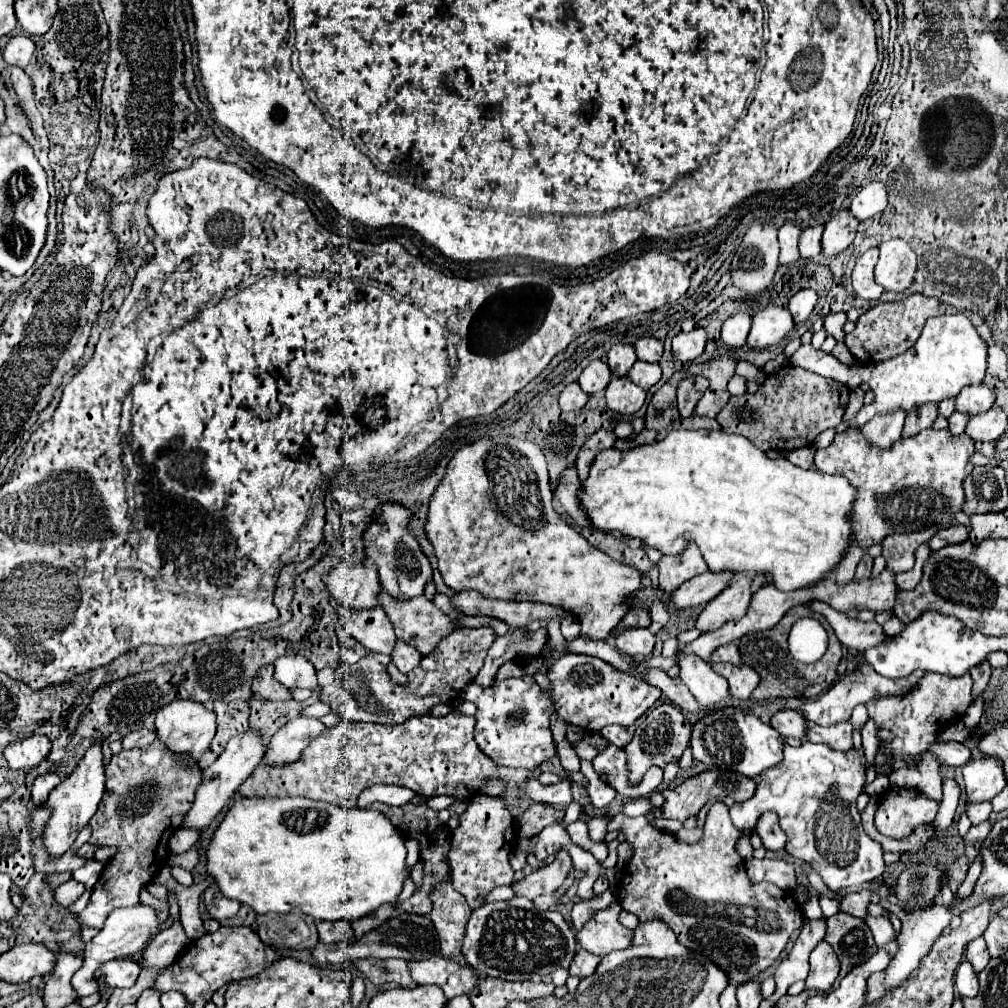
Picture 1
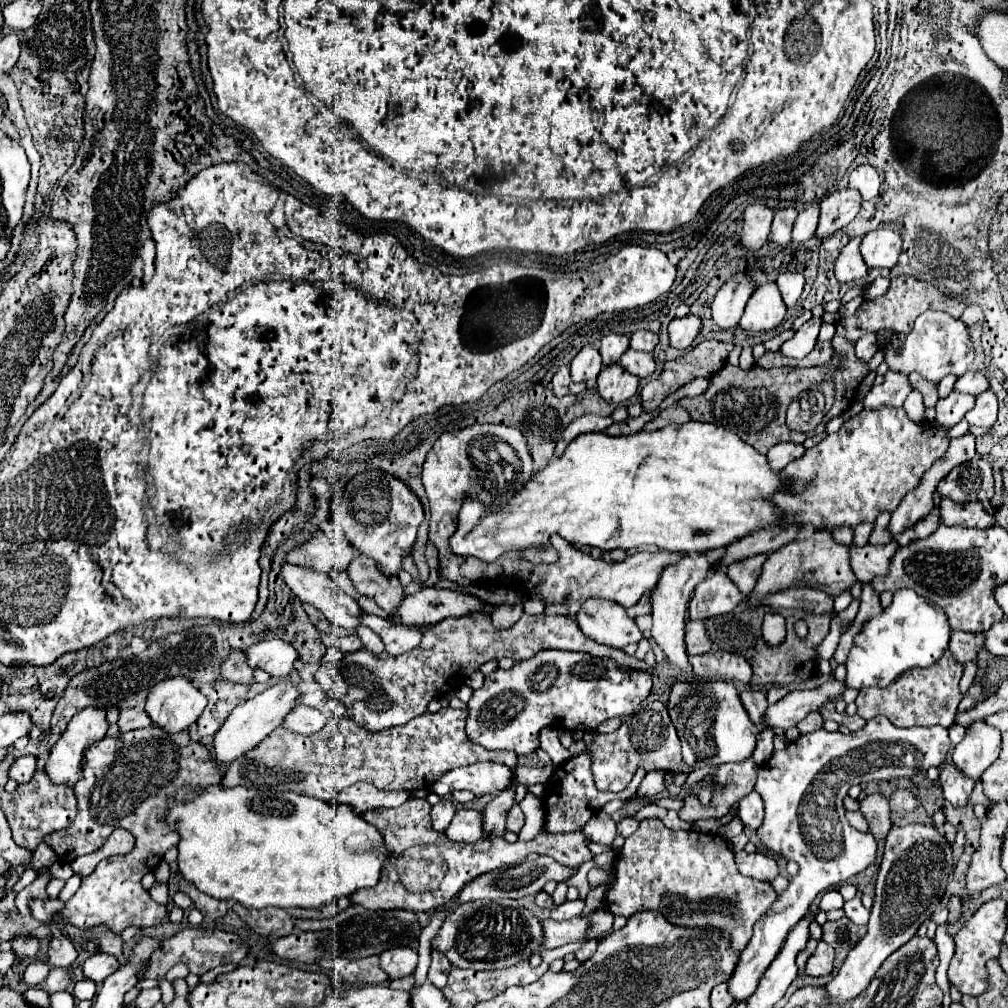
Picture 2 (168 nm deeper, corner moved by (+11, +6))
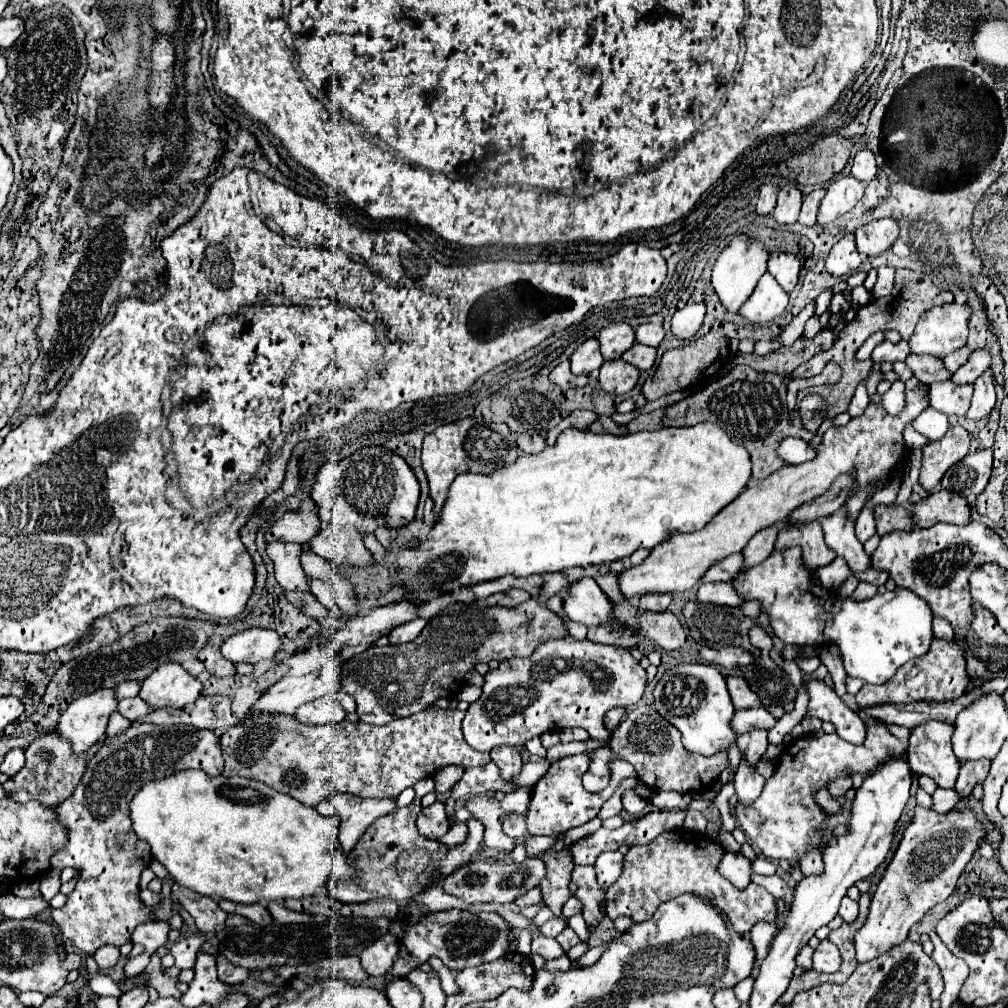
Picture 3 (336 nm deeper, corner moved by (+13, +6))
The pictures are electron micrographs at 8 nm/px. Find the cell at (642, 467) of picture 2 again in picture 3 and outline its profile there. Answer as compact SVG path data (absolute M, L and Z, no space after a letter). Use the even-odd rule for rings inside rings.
M701 422L695 426L683 426L683 428L659 428L653 432L637 432L637 434L627 434L627 436L611 436L611 434L593 434L593 432L583 432L569 428L565 430L555 446L547 446L543 452L535 456L519 456L513 466L505 466L501 470L495 470L491 476L483 474L459 474L447 494L447 502L443 506L441 518L435 522L433 530L429 532L427 542L423 548L405 548L401 550L397 558L397 566L401 568L399 574L399 584L411 586L411 600L431 600L433 596L451 592L461 586L473 586L485 580L495 580L505 574L513 576L531 576L531 574L545 574L545 572L563 572L573 566L587 566L587 564L603 564L603 562L613 562L621 560L625 556L631 556L637 548L655 548L659 542L663 542L665 532L669 530L681 530L681 532L695 532L701 530L711 522L711 518L727 506L729 500L735 500L743 488L745 482L751 478L751 456L749 452L735 444L717 424L713 422Z

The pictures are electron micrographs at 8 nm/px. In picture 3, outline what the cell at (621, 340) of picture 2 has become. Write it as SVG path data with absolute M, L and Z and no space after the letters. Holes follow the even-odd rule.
M609 324L599 332L601 354L605 360L619 360L621 354L631 348L635 336L633 328L627 324Z

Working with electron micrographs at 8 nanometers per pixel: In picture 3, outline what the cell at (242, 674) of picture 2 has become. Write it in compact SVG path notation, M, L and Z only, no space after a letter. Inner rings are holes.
M215 636L211 638L205 646L203 646L203 652L199 652L199 660L205 664L205 668L215 674L215 676L221 676L221 678L229 678L235 674L235 664L231 664L221 652L219 652L219 646L223 644L223 638Z

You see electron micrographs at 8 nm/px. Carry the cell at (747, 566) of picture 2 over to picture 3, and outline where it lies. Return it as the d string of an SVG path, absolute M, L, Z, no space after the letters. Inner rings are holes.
M773 524L773 526L769 526L769 528L765 528L765 530L761 530L761 532L757 532L749 542L747 542L747 546L743 548L743 568L741 570L749 570L749 568L753 568L753 566L757 566L757 564L761 564L769 554L771 554L771 550L773 550L773 544L775 544L775 540L777 540L777 526Z

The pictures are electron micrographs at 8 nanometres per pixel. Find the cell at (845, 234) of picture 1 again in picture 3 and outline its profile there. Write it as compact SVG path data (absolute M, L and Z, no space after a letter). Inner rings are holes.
M845 176L845 178L835 180L827 188L825 198L821 200L819 214L817 214L817 224L819 226L827 226L829 222L841 218L861 198L863 198L863 184L859 184L859 180L855 180L853 176Z

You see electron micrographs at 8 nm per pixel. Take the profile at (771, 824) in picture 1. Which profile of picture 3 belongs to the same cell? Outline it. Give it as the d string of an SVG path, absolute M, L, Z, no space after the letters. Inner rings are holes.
M741 760L739 770L735 774L735 790L741 804L749 804L755 800L755 796L761 796L765 786L765 778L755 770L755 766L749 766L745 760Z

